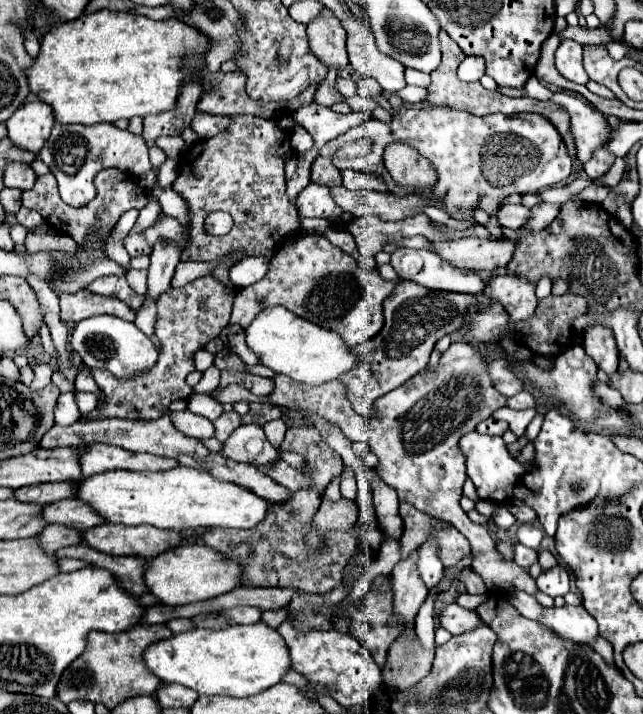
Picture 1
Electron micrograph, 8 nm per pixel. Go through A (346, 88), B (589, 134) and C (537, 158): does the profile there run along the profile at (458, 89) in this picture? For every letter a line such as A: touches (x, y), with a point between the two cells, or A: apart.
A: apart
B: touches (563, 112)
C: touches (502, 113)

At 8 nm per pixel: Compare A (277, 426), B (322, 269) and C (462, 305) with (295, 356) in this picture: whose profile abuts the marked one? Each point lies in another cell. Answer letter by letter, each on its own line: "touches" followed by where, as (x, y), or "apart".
A: apart
B: touches (304, 319)
C: touches (353, 367)

